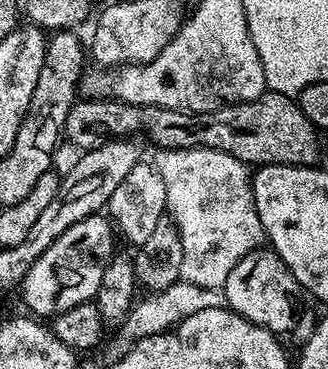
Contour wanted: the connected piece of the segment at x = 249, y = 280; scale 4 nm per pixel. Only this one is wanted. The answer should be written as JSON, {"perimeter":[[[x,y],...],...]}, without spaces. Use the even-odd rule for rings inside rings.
{"perimeter":[[[261,247],[244,255],[228,275],[224,292],[229,308],[244,319],[264,327],[269,333],[283,335],[294,325],[300,286],[292,271],[288,271],[286,264],[269,247]]]}

